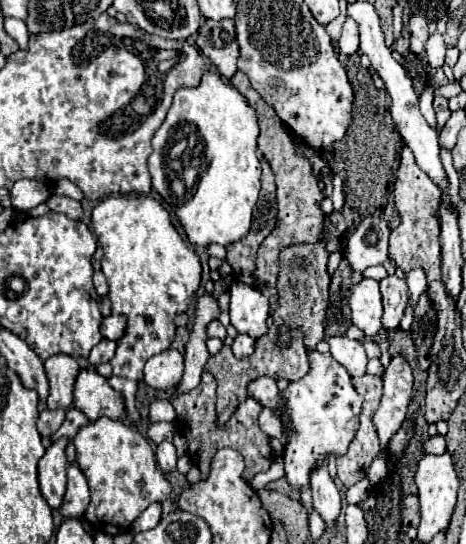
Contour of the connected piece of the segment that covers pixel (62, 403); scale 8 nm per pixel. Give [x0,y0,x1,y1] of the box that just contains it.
[45,354,79,410]

